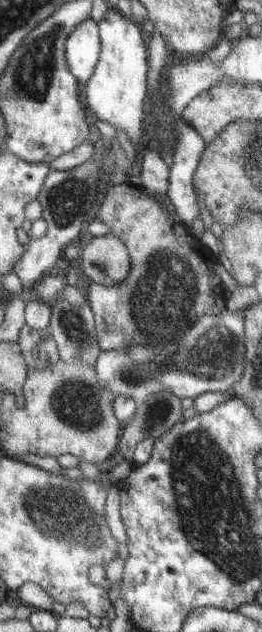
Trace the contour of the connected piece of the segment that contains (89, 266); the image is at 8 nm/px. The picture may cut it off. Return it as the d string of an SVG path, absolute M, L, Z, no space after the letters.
M111 232L93 236L81 251L81 267L84 274L95 284L113 286L127 278L131 259L129 250L119 236Z

